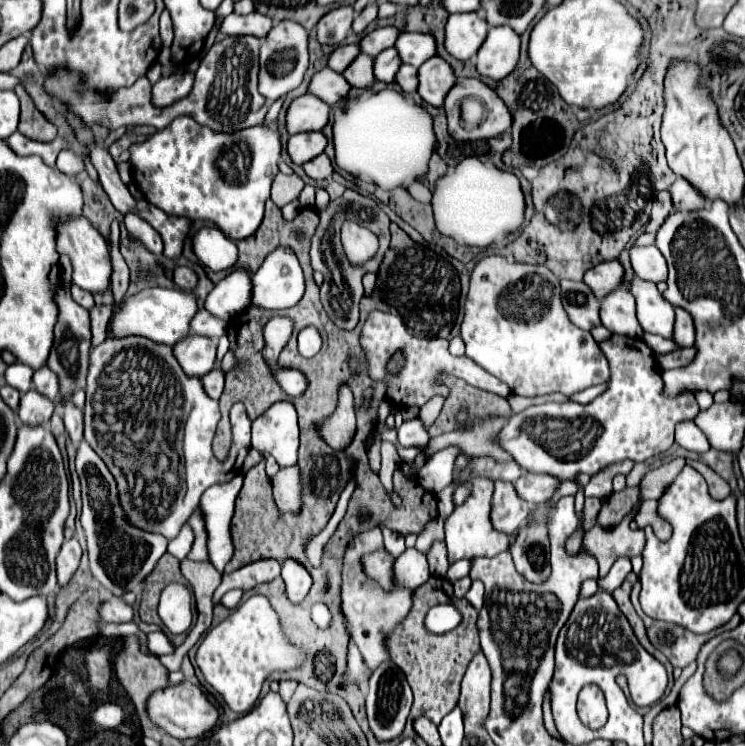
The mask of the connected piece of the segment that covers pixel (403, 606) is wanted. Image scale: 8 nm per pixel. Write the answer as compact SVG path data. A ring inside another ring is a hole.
M356 535L356 541L352 541L352 545L348 545L344 553L344 565L342 565L342 605L354 629L352 631L354 641L360 647L366 663L370 665L370 672L375 670L380 663L390 661L388 651L386 651L386 641L390 633L398 627L396 623L402 621L410 613L413 594L413 591L403 588L384 593L378 587L378 583L374 583L372 579L366 579L360 557L380 547L382 547L382 539L360 539L360 535Z

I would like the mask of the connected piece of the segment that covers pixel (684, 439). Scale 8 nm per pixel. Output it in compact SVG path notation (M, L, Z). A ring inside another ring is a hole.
M682 421L676 425L676 443L688 451L708 451L710 449L706 435L692 421Z

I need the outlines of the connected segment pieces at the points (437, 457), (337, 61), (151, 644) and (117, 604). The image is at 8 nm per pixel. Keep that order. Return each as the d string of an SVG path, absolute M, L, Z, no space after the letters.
M448 445L444 449L440 449L438 453L434 453L424 467L418 471L418 483L428 491L428 493L438 493L442 491L446 485L450 485L450 475L454 469L454 461L456 457L462 453L462 449L458 445Z
M340 45L340 47L336 47L336 49L330 53L330 57L328 57L328 67L340 73L340 71L344 71L344 69L352 63L352 59L354 59L358 53L360 53L360 51L358 51L356 45Z
M158 631L158 633L150 633L148 635L148 651L152 655L166 655L166 653L172 653L174 647L168 641L168 637L162 631Z
M110 597L100 603L100 619L108 623L126 623L132 621L132 607L118 597Z

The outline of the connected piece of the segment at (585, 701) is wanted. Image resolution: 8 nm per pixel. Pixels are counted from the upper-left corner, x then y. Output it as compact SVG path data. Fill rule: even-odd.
M585 685L578 696L577 712L582 723L591 729L600 729L606 719L606 703L604 695L596 685Z

